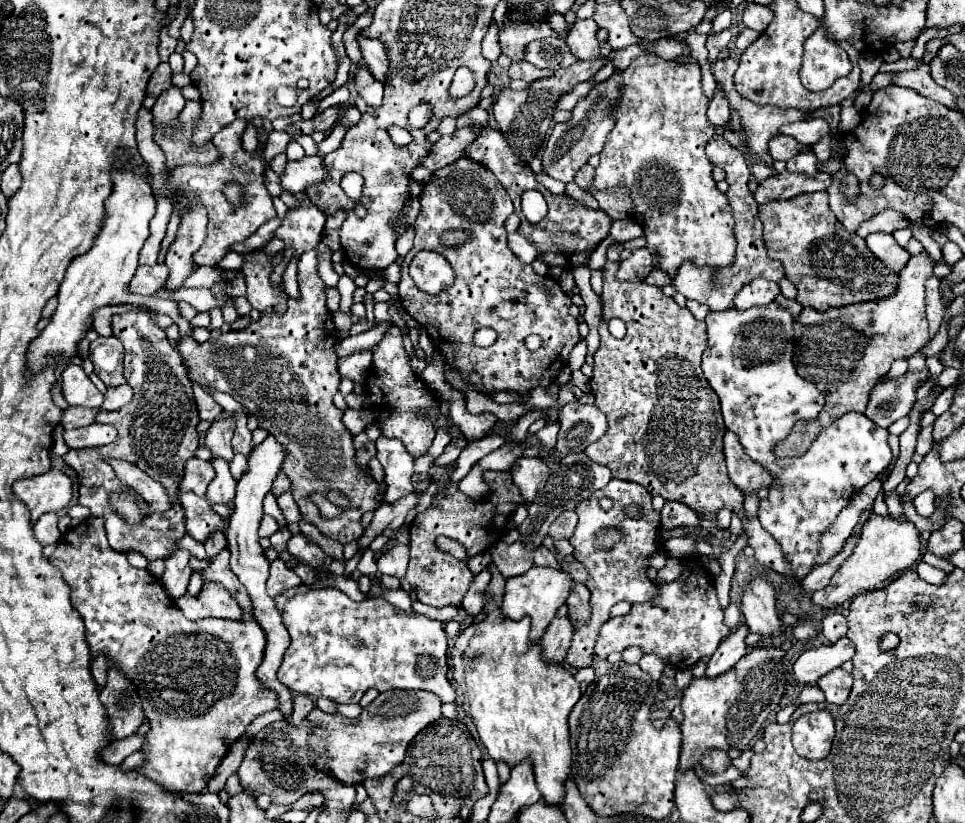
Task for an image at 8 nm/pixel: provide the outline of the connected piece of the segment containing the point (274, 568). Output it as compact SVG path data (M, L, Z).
M275 559L271 563L271 577L267 581L267 593L269 597L277 597L281 593L285 593L289 587L299 587L301 579L287 569L283 559Z

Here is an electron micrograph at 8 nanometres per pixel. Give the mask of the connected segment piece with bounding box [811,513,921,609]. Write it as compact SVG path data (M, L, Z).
M871 515L867 523L863 525L863 533L853 549L853 553L841 563L839 571L831 577L831 583L815 591L811 595L811 601L823 609L835 609L843 605L845 601L851 601L855 595L865 591L875 591L883 587L881 583L891 581L891 577L899 575L901 571L907 571L917 563L921 557L921 543L919 543L919 531L911 521L897 519L891 515Z

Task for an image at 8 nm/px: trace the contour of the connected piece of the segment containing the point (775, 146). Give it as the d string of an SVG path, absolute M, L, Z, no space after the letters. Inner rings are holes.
M777 135L777 137L773 137L771 141L769 141L769 155L777 161L777 159L781 159L781 161L787 161L787 159L791 159L791 155L795 155L795 151L801 151L801 143L797 143L795 139L791 139L791 137L785 137L785 135Z

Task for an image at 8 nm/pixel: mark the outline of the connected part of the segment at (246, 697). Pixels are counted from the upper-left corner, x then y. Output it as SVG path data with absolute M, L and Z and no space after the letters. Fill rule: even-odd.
M89 517L71 527L57 543L49 561L59 567L63 581L71 589L71 605L79 611L85 623L85 639L91 649L91 659L99 655L107 657L107 665L131 679L139 691L145 719L151 729L141 747L145 763L137 771L171 793L201 791L231 743L243 735L247 725L255 717L277 707L273 693L265 691L255 677L255 669L263 661L263 629L257 627L253 619L243 619L239 623L231 619L183 619L183 613L175 607L175 601L167 595L155 575L147 569L131 567L125 555L111 551L103 523L101 517Z

